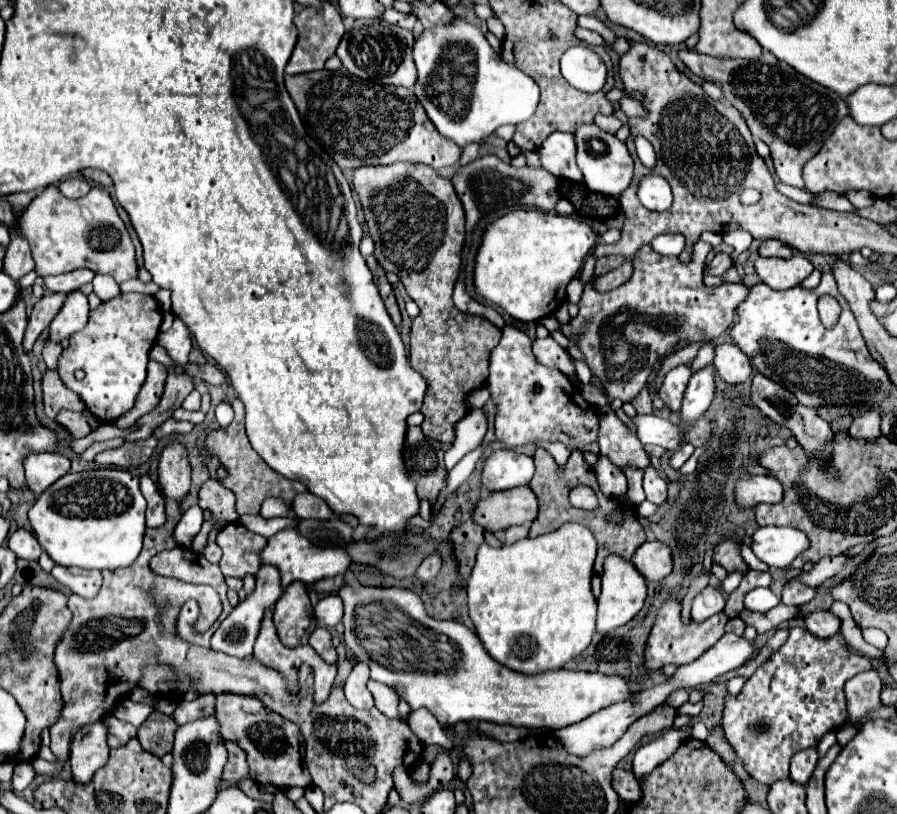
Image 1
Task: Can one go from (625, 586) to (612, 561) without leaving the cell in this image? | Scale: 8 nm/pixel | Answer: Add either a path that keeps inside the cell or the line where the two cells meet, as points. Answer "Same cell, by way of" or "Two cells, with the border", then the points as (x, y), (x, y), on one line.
Same cell, by way of (622, 591)

